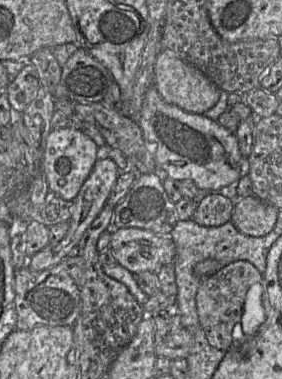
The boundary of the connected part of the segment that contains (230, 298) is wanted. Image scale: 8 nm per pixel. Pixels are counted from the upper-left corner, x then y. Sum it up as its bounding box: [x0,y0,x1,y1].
[196,261,263,351]

